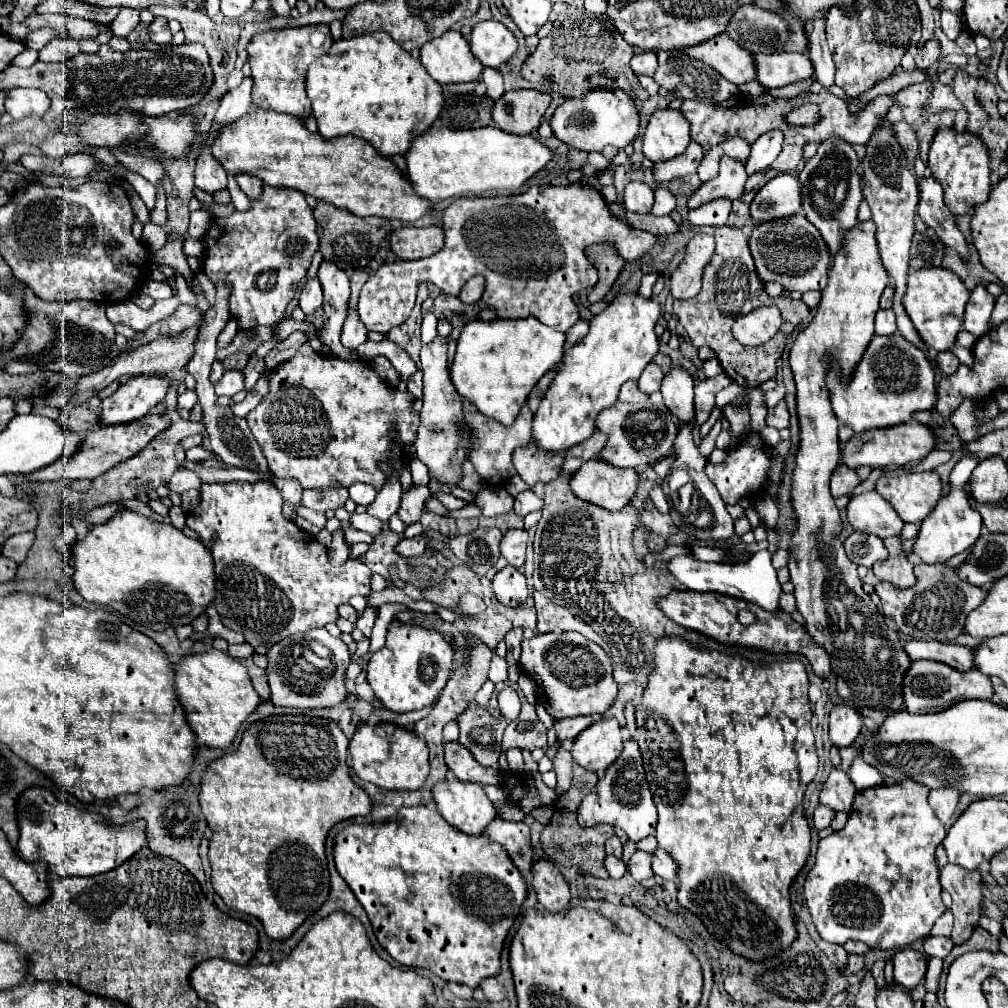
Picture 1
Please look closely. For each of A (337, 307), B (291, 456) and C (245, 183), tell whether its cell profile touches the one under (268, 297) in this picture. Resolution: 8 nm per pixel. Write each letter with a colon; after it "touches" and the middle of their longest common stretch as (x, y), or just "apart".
A: touches (320, 337)
B: touches (313, 346)
C: touches (260, 194)

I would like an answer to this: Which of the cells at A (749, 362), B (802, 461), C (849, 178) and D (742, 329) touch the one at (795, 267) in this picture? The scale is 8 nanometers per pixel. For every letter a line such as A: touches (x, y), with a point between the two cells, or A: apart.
A: touches (753, 262)
B: touches (827, 274)
C: touches (819, 232)
D: apart

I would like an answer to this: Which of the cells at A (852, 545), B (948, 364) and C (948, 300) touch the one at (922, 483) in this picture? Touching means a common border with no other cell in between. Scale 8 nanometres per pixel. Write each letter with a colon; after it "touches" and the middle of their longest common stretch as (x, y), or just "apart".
A: apart
B: apart
C: apart

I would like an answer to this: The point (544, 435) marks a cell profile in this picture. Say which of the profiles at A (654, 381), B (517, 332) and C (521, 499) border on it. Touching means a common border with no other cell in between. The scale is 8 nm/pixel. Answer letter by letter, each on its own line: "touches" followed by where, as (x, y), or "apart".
A: touches (644, 368)
B: touches (560, 358)
C: apart

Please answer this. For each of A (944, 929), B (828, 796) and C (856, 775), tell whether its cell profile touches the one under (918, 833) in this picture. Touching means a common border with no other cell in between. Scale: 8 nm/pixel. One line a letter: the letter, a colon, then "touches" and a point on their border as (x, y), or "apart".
A: touches (936, 921)
B: touches (853, 801)
C: touches (870, 787)

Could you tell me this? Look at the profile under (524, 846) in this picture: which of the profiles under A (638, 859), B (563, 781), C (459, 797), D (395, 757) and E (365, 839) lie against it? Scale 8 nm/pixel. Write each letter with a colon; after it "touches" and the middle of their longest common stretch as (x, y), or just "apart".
A: apart
B: apart
C: touches (489, 823)
D: apart
E: touches (508, 854)

